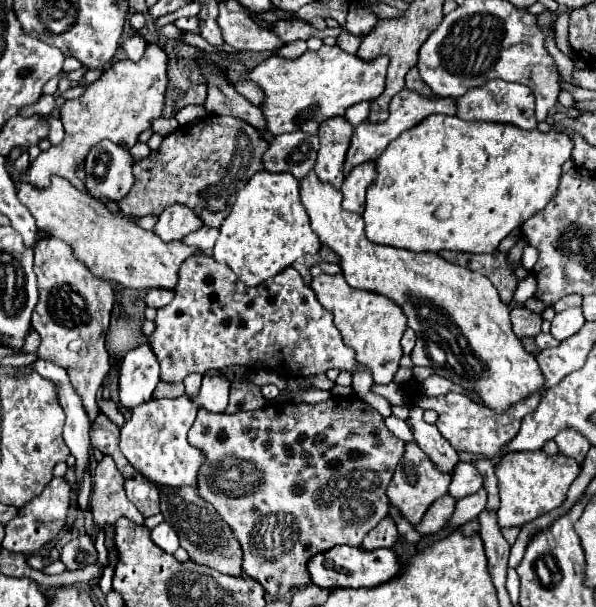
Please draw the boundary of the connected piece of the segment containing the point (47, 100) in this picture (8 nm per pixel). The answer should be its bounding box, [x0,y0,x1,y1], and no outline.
[19,95,61,117]

